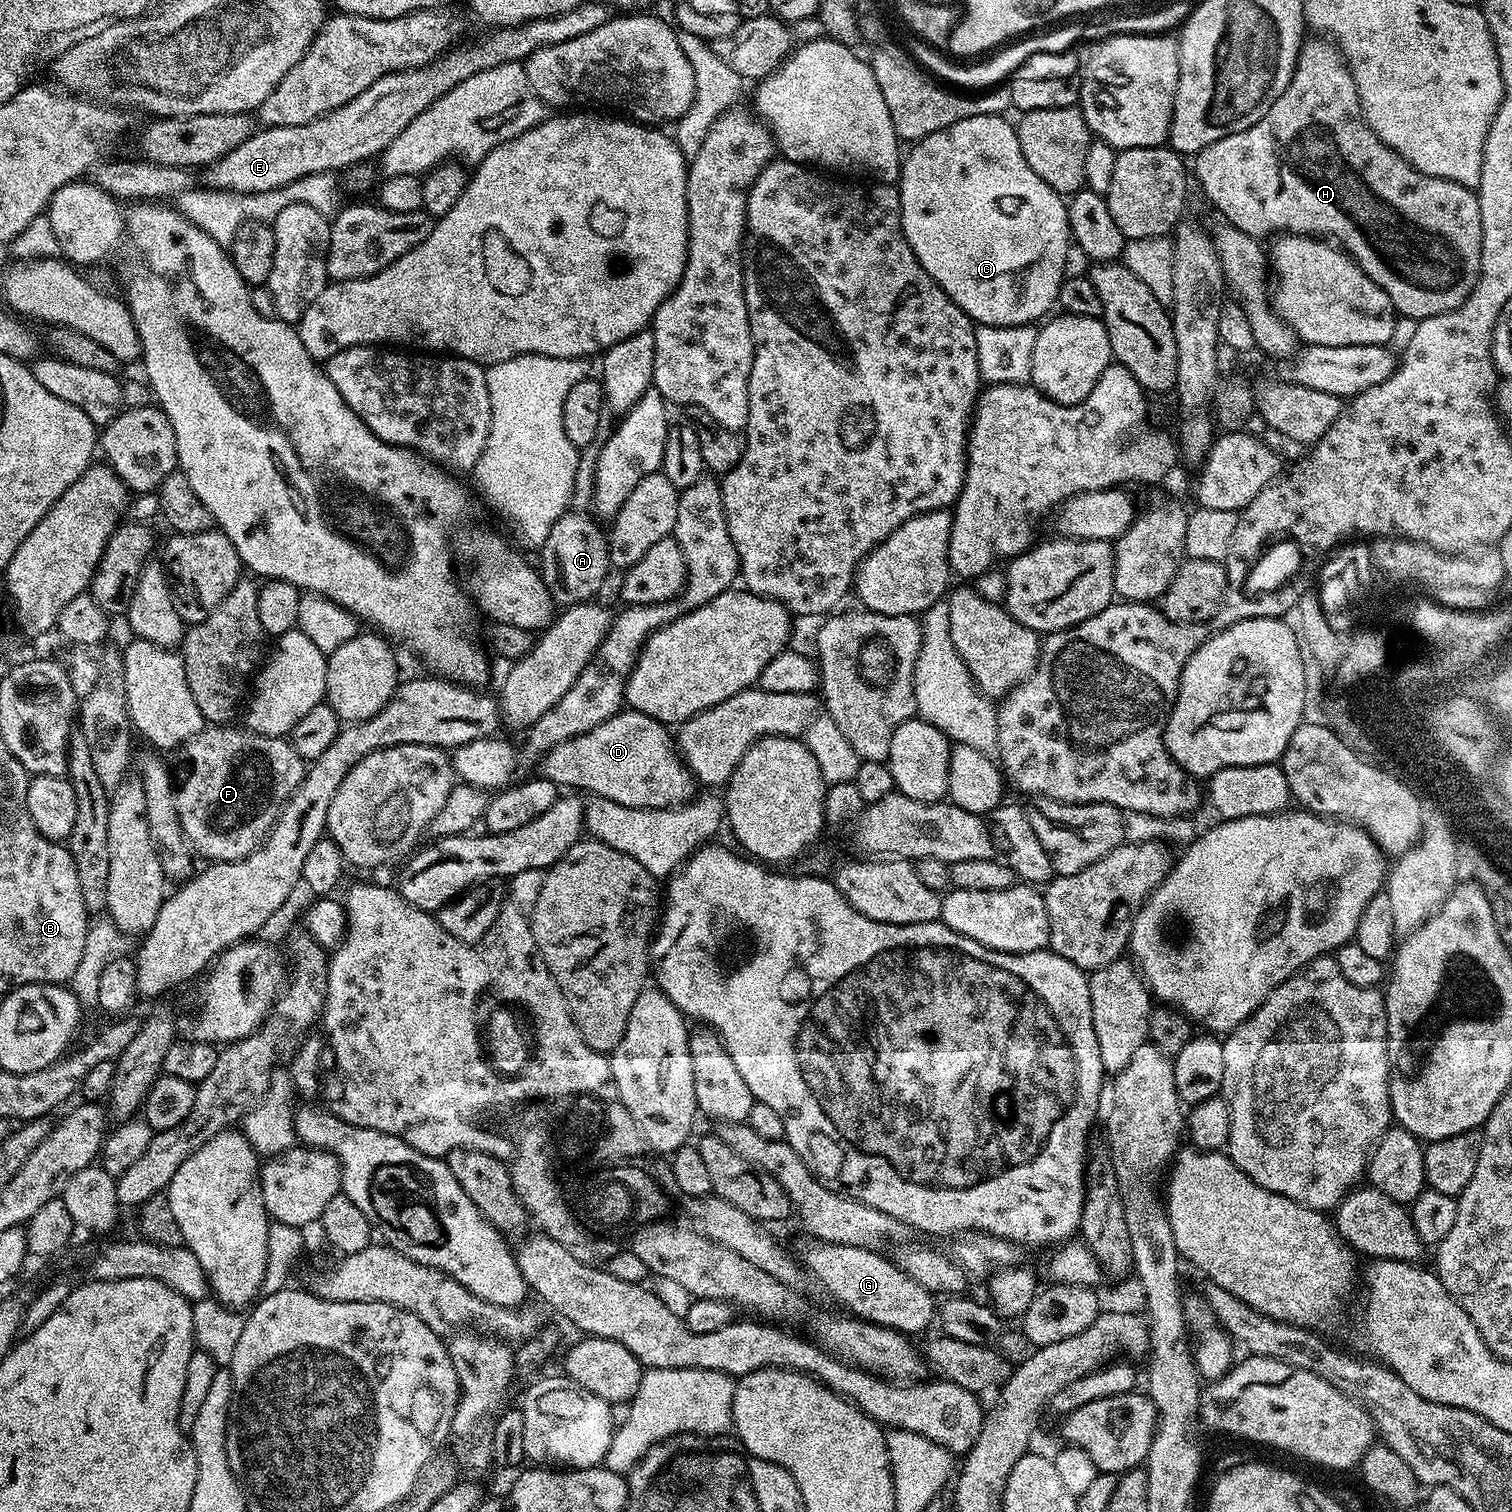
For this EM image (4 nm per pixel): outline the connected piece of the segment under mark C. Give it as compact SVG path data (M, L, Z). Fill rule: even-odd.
M1003 115L962 118L954 126L915 141L909 152L907 149L898 181L902 230L922 270L977 325L1035 325L1053 311L1052 304L1054 308L1066 275L1064 267L1070 249L1068 206L1061 193L1046 186L1030 170L1013 121L1004 119L1008 118Z

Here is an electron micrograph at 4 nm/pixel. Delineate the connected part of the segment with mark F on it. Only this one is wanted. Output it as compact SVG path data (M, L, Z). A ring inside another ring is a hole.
M205 726L193 740L180 745L175 753L176 816L180 819L189 848L197 857L205 856L208 862L241 860L250 855L264 841L285 800L300 785L306 771L306 762L287 739L249 732L244 726L232 727Z

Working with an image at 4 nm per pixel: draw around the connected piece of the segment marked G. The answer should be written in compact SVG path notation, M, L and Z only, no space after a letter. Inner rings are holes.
M812 1242L812 1245L802 1255L802 1263L813 1277L820 1279L820 1284L840 1304L845 1304L851 1315L868 1320L871 1324L880 1324L883 1328L895 1328L897 1332L913 1334L912 1332L924 1332L933 1326L937 1319L938 1300L933 1293L926 1290L910 1274L906 1274L896 1264L893 1264L887 1255L871 1248L859 1248L858 1246L842 1246L841 1244L825 1244Z

